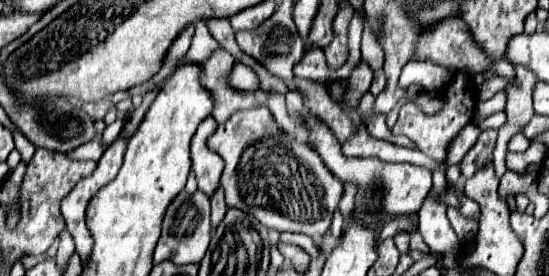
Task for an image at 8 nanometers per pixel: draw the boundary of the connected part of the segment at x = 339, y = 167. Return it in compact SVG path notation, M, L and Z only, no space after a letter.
M290 91L286 93L286 105L288 105L288 111L290 113L302 113L306 117L306 125L308 125L308 141L310 145L318 151L318 155L322 157L324 165L342 181L352 181L356 185L362 187L362 191L366 195L372 195L374 191L374 185L382 185L384 187L384 197L382 197L382 209L388 213L388 215L408 215L408 213L418 213L424 199L432 193L432 171L426 169L426 167L418 167L418 165L412 165L412 163L386 163L386 161L380 161L376 157L370 157L370 159L348 159L342 155L342 147L340 143L336 141L336 137L332 135L332 131L320 123L318 119L310 117L302 105L302 99L298 93Z

